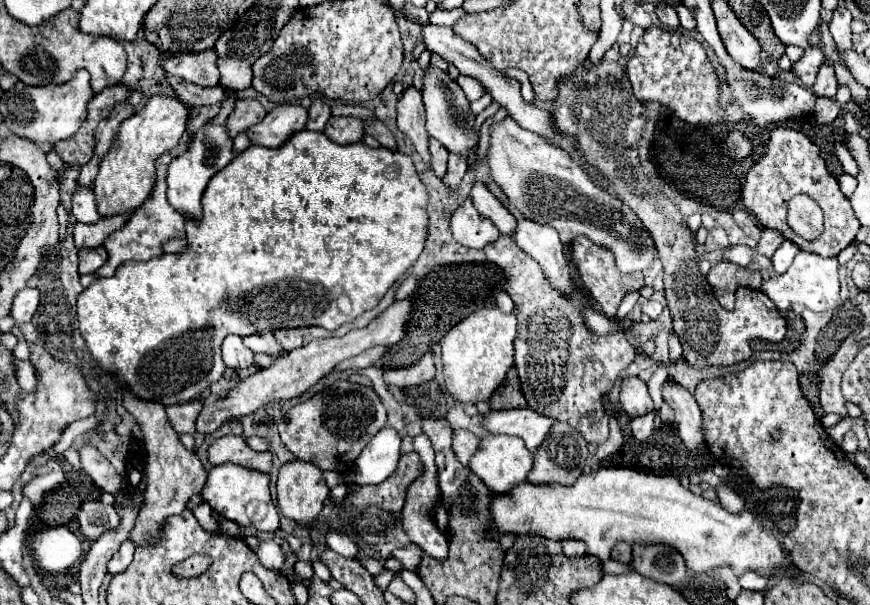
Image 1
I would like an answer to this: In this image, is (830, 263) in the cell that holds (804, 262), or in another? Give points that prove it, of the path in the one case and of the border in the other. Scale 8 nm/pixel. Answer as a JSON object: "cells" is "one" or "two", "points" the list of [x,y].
{"cells":"one","points":[[817,266]]}

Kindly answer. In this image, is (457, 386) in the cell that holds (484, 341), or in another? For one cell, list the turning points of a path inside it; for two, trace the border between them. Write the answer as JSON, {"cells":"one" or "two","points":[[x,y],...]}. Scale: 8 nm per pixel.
{"cells":"one","points":[[465,363]]}

